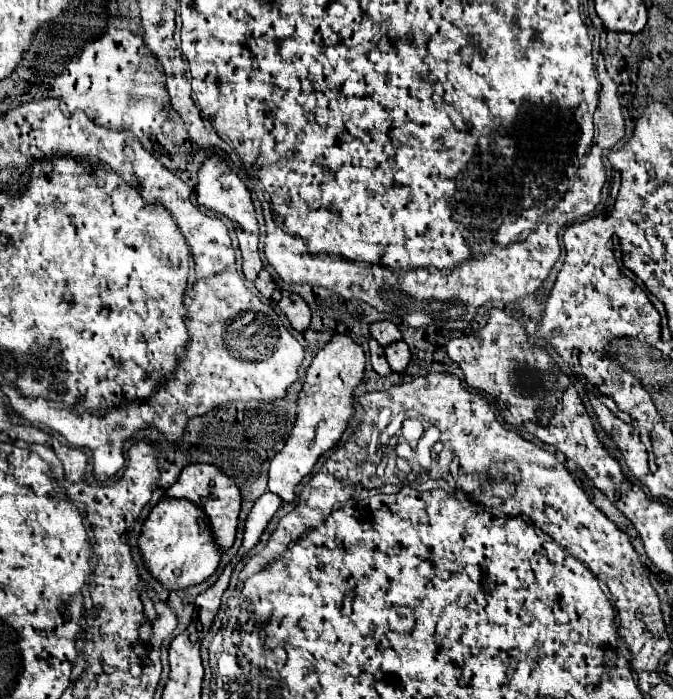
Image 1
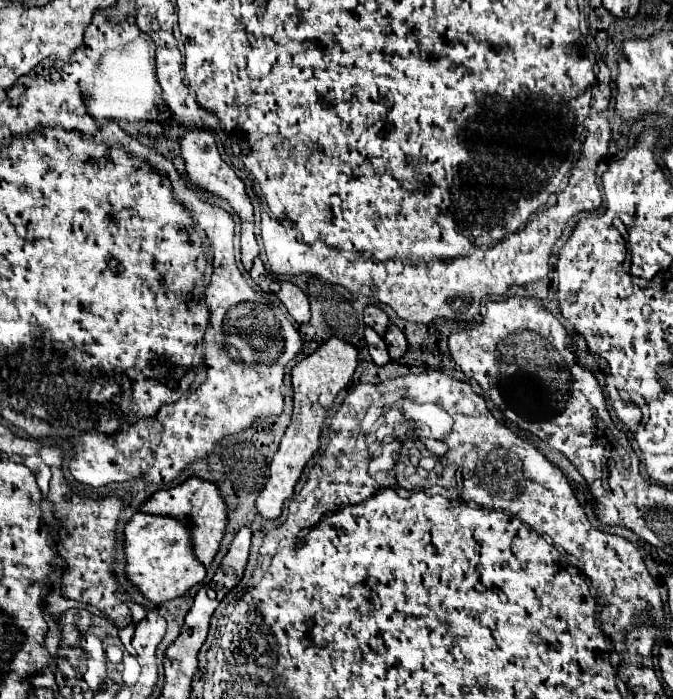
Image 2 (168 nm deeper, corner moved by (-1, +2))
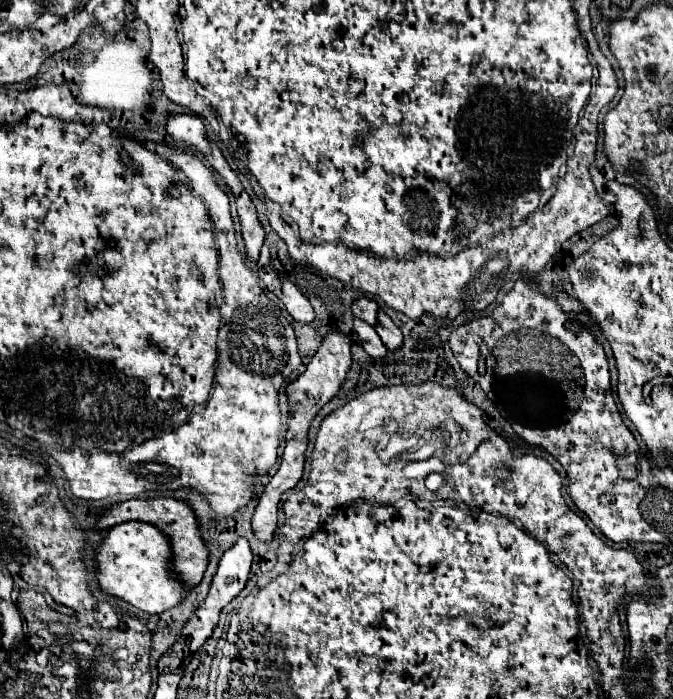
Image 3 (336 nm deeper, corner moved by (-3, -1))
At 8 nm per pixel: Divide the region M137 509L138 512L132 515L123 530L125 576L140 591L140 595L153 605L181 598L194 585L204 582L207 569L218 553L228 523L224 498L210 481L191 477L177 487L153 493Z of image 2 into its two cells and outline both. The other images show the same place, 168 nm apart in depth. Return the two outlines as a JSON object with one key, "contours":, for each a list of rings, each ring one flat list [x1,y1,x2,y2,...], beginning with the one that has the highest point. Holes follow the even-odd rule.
{"contours":[[[191,477,177,487,153,493,137,509,138,512,148,515,173,517,189,527,192,534,193,553,196,553,198,561,205,568,210,567,215,554,218,553,219,544,223,539,228,523,225,501,216,485,213,485,210,481,202,481,198,477]],[[136,512,123,530,125,576,140,595,151,604,162,604,181,598,198,583,204,582,207,568,193,553,192,534,178,519]]]}

